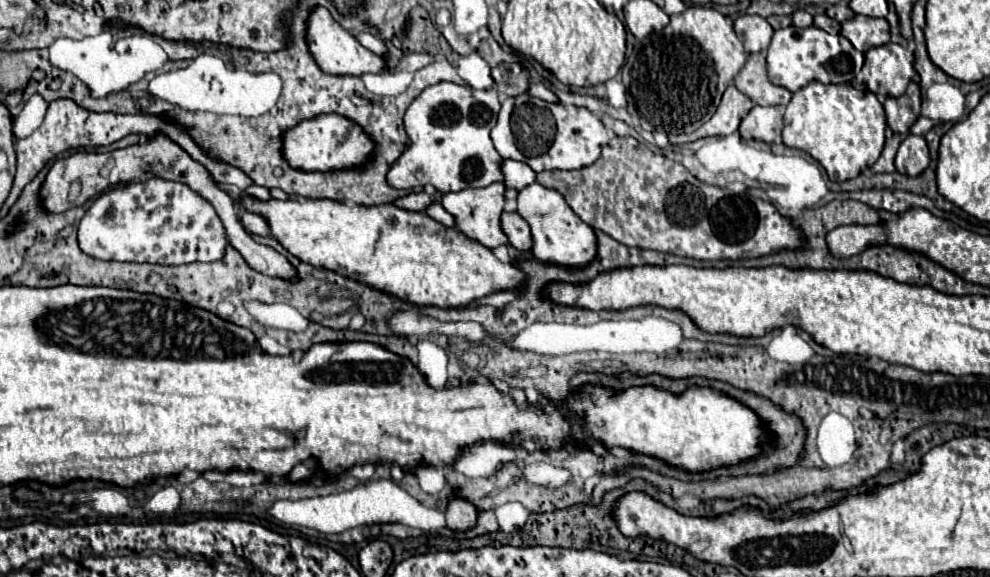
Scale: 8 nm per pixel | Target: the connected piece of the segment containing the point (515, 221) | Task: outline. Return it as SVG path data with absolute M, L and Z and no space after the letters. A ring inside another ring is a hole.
M502 213L502 229L508 235L510 243L520 251L530 251L534 241L530 233L530 225L518 213Z

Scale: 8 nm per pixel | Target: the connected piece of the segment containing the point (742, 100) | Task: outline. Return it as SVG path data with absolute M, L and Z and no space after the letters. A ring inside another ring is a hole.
M730 85L722 97L722 103L718 105L716 113L708 123L704 123L700 129L696 129L690 135L674 135L672 143L680 145L686 141L696 141L710 135L730 135L736 133L740 127L740 121L748 115L748 111L754 107L754 103L740 93L734 85Z

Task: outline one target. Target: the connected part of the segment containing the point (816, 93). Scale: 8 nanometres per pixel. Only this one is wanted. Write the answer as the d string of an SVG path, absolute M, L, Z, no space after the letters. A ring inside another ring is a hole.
M812 81L796 91L784 111L784 145L810 153L828 173L830 181L848 181L864 167L878 161L884 147L886 115L882 103L870 91L858 91L848 83L824 85Z

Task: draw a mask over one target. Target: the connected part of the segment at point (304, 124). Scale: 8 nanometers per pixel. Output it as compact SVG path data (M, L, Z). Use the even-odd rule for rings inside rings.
M322 113L300 121L296 127L282 133L282 157L298 171L330 173L346 169L364 169L376 155L376 141L352 119L338 113Z

